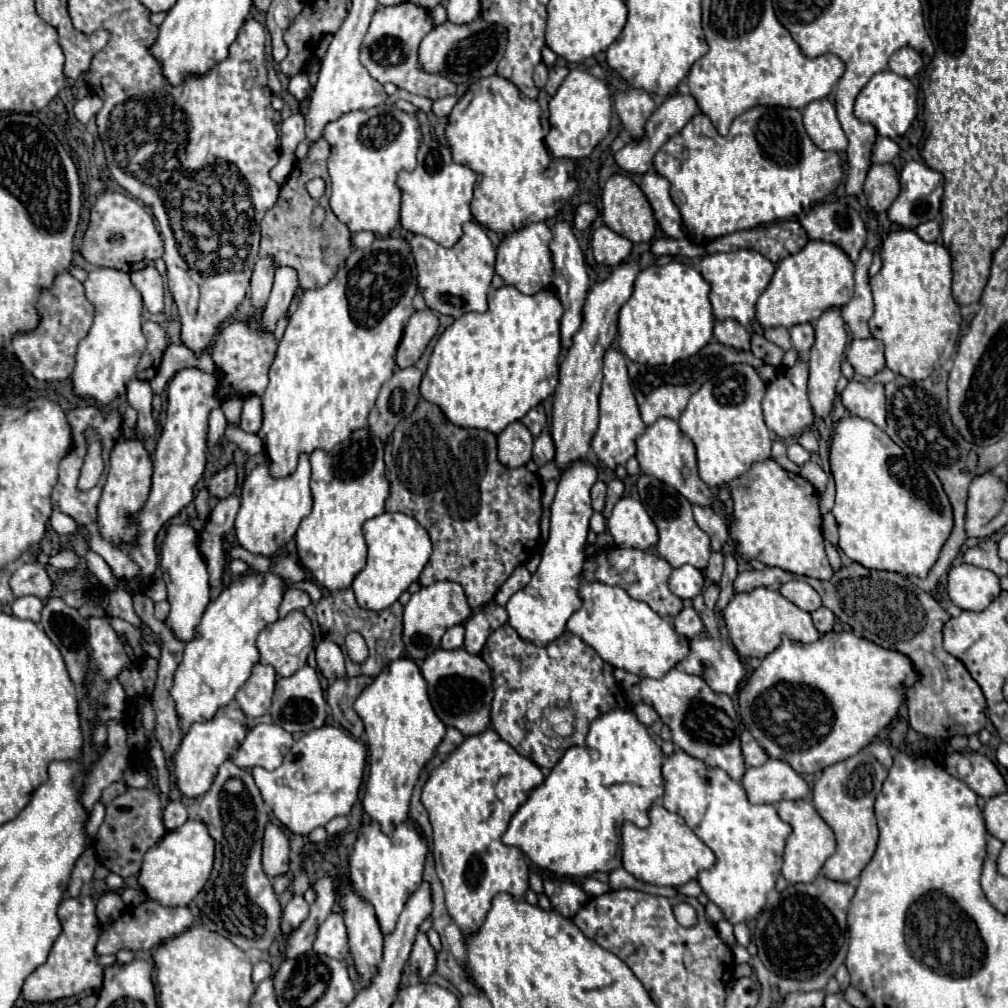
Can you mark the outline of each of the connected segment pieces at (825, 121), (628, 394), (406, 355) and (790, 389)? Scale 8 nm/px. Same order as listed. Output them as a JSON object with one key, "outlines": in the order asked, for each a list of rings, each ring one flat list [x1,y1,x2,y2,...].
{"outlines":[[[827,99,809,103,803,109,803,125,811,141,823,151,845,151,847,137,837,121,835,107]],[[609,349,603,359,603,389,599,395,599,427,591,439,591,449,605,463,607,469,615,471,619,465,625,465,627,459,635,455,635,439,645,431,641,421,637,401,631,391,631,381,627,375,627,361,621,351]],[[415,311,403,331,401,343,397,347,397,365,401,369,417,363,429,341,435,337,439,329,439,319,433,311]],[[797,359,797,363,777,375,775,381,767,385,767,393,763,399,763,413,767,427,783,439,797,437,803,429,813,425,815,415,807,401,807,363,803,359]]]}

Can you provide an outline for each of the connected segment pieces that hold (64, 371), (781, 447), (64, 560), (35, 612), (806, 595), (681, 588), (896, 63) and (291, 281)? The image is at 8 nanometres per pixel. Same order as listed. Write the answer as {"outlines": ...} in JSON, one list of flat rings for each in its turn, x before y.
{"outlines":[[[67,271,59,273,49,289,43,289,37,301,39,323,33,331,19,333,11,345,19,363,39,381,63,381,73,373,75,351,93,323,93,305,87,301,83,285]],[[773,439,773,445,771,445,771,457,773,457,783,469,793,471,793,473,799,471,799,467,787,457,787,445,785,445,783,439]],[[63,551,63,553,55,555,55,557,51,557,49,563,55,565,57,569,73,569,73,567,77,567,79,561,77,561,77,557,71,551]],[[19,597,19,599,13,601,11,609,13,609,13,615,19,617,19,619,29,619,33,623,39,623,43,603,37,597]],[[789,581,779,589,779,593,807,613,813,613,815,609,821,607,819,593,805,581]],[[691,565,673,569,671,579,669,579,671,593,681,599,693,599,695,595,699,595,703,591,703,585,705,585,705,579,703,579,701,571,697,571]],[[903,47,889,57,889,69,907,79,911,79,921,67,923,67,923,59,913,47]],[[279,267,275,271,275,283,273,283,273,291,269,295,265,313,263,313,263,329,265,331,273,331,277,319,287,311,295,291,299,287,299,277,297,271,291,267]]]}

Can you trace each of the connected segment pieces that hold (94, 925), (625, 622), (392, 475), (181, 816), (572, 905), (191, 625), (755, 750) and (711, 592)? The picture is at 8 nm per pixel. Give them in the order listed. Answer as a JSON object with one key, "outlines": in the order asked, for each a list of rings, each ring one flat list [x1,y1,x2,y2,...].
{"outlines":[[[65,897,59,905,59,919,63,925,61,935,51,947,51,953,43,965,39,965,23,985,25,1001,57,1001,79,995,89,989,99,989,103,983,103,967,95,957,95,943,99,937,99,921,95,915,93,897]],[[581,581,577,595,581,599,581,607,569,617,567,629,593,647,605,663,639,677,661,679,687,655,687,639,681,637,673,625,659,617,647,603,631,599,625,589,599,581]],[[421,399,415,407,415,411,395,427,395,431,391,433,391,455,393,455,393,469,387,473,387,479,391,483,391,493,385,501,385,511,389,513,395,513,395,511,401,511,405,515,413,515,429,533,431,537,431,543,433,543,433,555,429,559,429,563,425,565,423,573,419,575,419,585,431,585,433,581,457,581,463,591,465,591,465,597,469,601,469,607,475,611,483,605,487,605,489,601,493,601,495,593,499,591,499,587,511,577,511,573,527,563,529,555,533,555,539,547,539,519,541,519,541,493,543,493,543,487,541,487,541,479,537,473,531,473,527,471,527,467,517,467,517,469,509,469,509,467,503,467,497,459,497,435,491,433,491,431,485,431,485,429,463,429,463,427,457,427,453,425,445,415,443,411,435,405,435,403,429,403,425,399]],[[169,801,167,807,163,809,163,823,165,829,173,831,177,827,181,827,187,821,187,809,181,801]],[[547,877,543,879,543,887,545,895,551,899,553,909,559,911,563,917,573,917,579,911,579,907,587,901,585,891,569,879]],[[171,525,167,529,167,537,161,547,159,569,167,583,169,603,171,603,171,613,167,615,167,619,163,623,173,631,175,639,179,639,181,643,189,643,199,637,197,625,201,621,201,615,203,615,207,603,211,601,207,567,203,563,203,557,199,555,197,531,191,525]],[[741,731,741,753,747,767,759,767,769,759,767,753,759,747,759,743,751,737,749,731]],[[711,583,705,591,703,591,703,597,705,597,705,605,709,607,709,609,713,609,715,607,715,603,717,603,717,599,719,599,719,585,717,583]]]}

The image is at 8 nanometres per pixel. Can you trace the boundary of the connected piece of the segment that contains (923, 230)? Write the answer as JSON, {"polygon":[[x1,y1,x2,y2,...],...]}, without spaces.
{"polygon":[[927,221,927,223,921,223,921,225,915,229,915,233,917,233,923,241,933,243,933,241,939,239,939,235,941,235,941,227,939,227,937,221]]}

